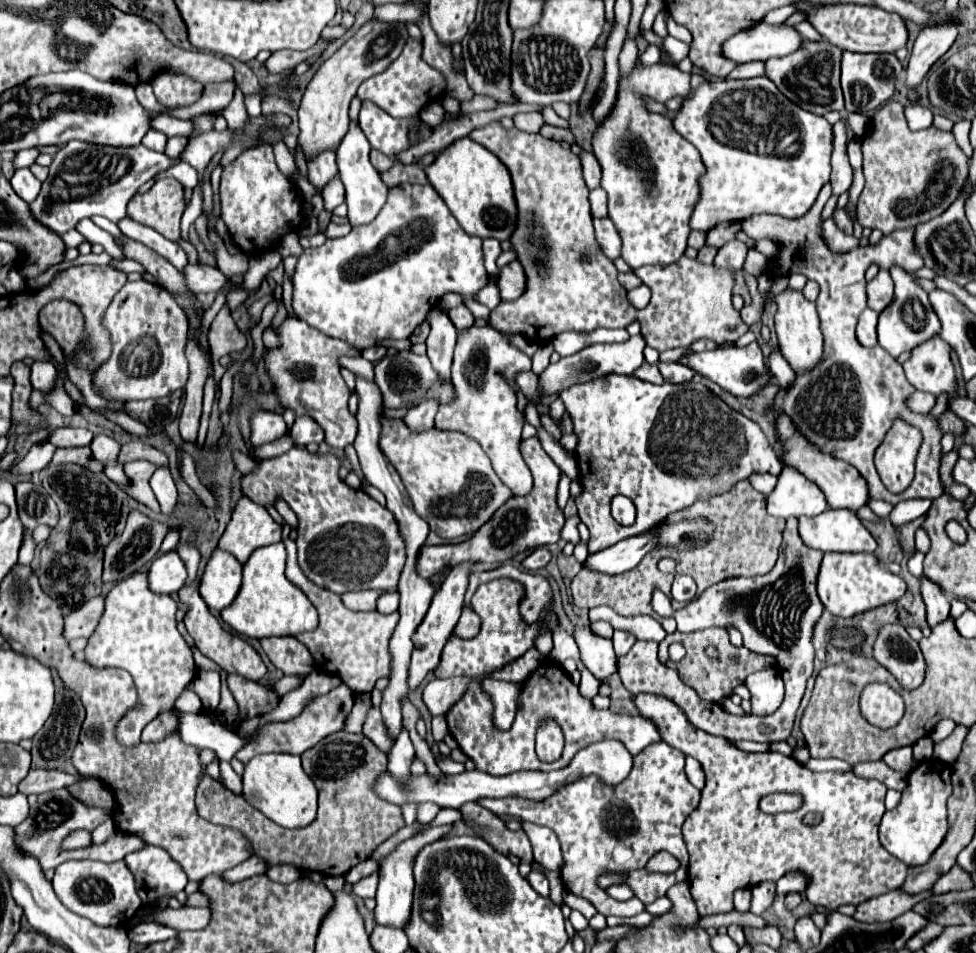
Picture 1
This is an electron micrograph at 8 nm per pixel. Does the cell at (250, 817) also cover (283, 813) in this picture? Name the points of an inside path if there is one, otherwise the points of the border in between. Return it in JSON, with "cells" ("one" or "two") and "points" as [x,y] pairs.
{"cells":"two","points":[[242,795],[246,802],[257,808],[264,816],[278,824],[279,827],[296,829],[305,828],[316,820],[318,794]]}

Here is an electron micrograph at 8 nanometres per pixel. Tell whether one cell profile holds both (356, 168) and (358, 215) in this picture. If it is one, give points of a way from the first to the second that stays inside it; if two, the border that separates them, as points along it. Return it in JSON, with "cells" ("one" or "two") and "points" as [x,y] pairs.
{"cells":"one","points":[[356,192]]}

